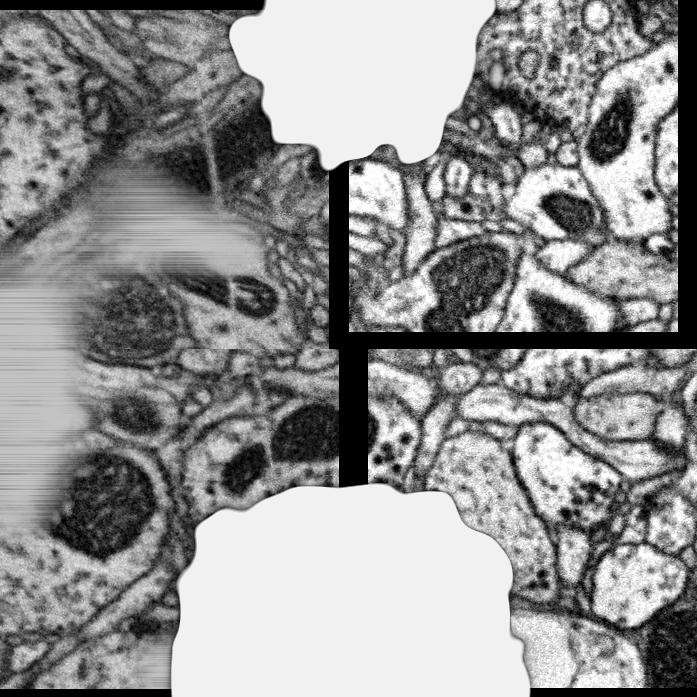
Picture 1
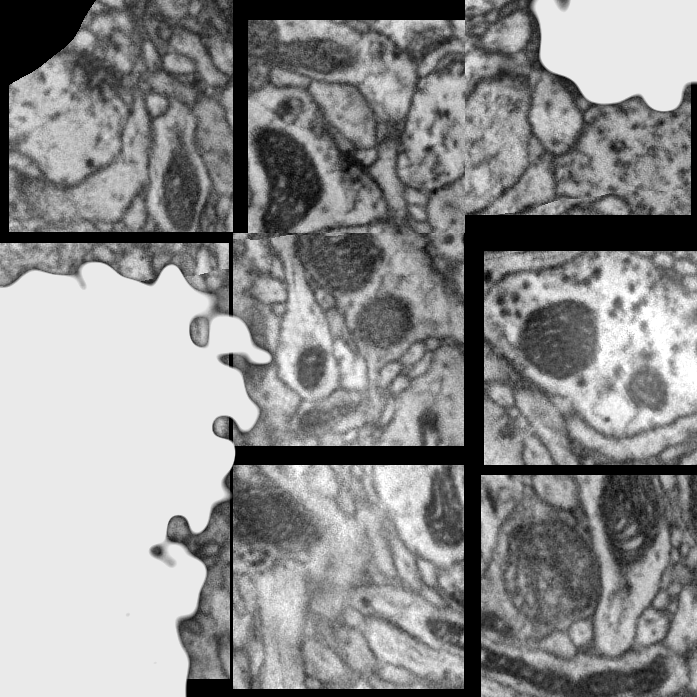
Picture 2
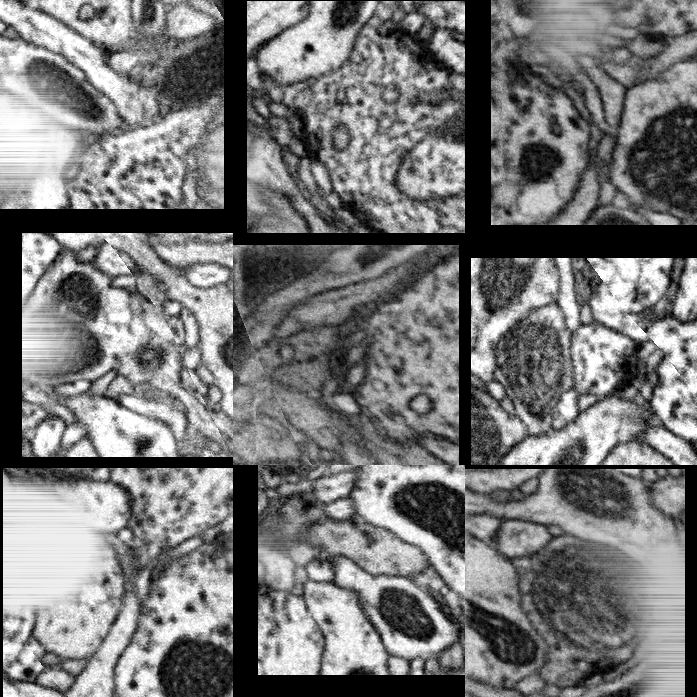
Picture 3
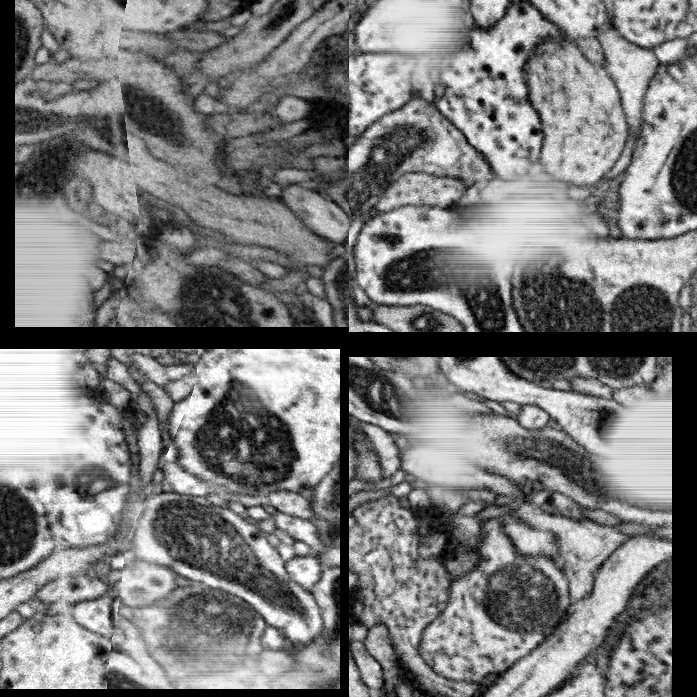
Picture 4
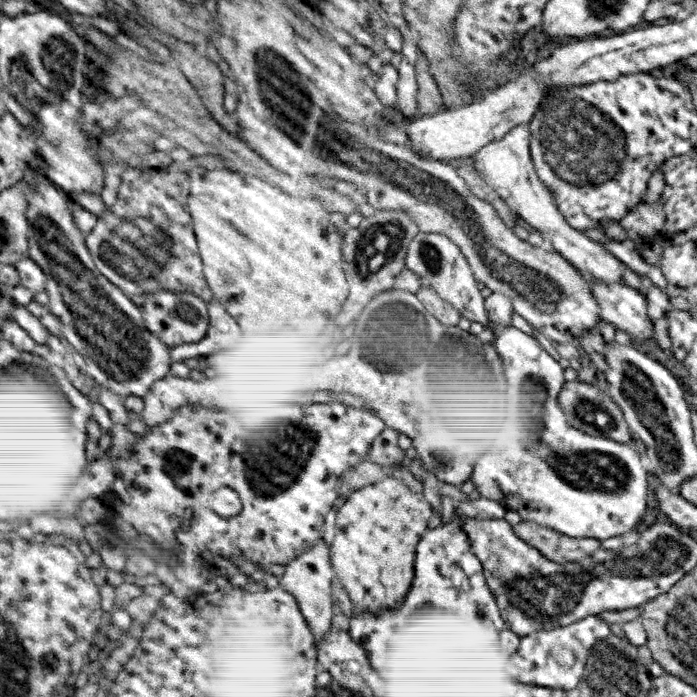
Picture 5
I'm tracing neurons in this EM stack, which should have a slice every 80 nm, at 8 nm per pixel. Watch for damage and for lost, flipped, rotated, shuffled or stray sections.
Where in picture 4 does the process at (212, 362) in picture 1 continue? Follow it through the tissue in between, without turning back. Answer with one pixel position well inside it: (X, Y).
(141, 584)

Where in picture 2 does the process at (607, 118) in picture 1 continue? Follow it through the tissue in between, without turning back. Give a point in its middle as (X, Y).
(103, 195)

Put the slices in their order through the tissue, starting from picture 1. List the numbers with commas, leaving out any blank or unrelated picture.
1, 3, 2, 4, 5

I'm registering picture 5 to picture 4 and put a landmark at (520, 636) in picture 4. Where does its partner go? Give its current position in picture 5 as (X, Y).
(595, 106)

